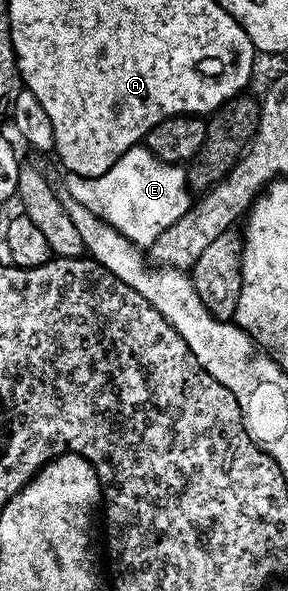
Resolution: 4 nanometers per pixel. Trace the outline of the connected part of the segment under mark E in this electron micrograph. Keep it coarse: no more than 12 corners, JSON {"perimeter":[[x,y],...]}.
{"perimeter":[[128,149],[72,197],[149,249],[192,206],[187,168]]}

